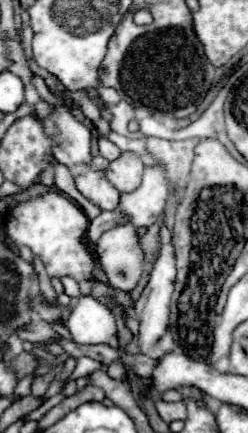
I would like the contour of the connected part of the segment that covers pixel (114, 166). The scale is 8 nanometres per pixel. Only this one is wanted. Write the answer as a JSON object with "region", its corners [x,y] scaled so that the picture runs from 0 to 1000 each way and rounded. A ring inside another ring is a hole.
{"region":[[[492,351],[468,370],[444,374],[444,383],[427,393],[435,416],[492,448],[548,439],[573,420],[573,402],[581,402],[581,379],[573,379],[565,360],[548,360],[540,351]]]}

